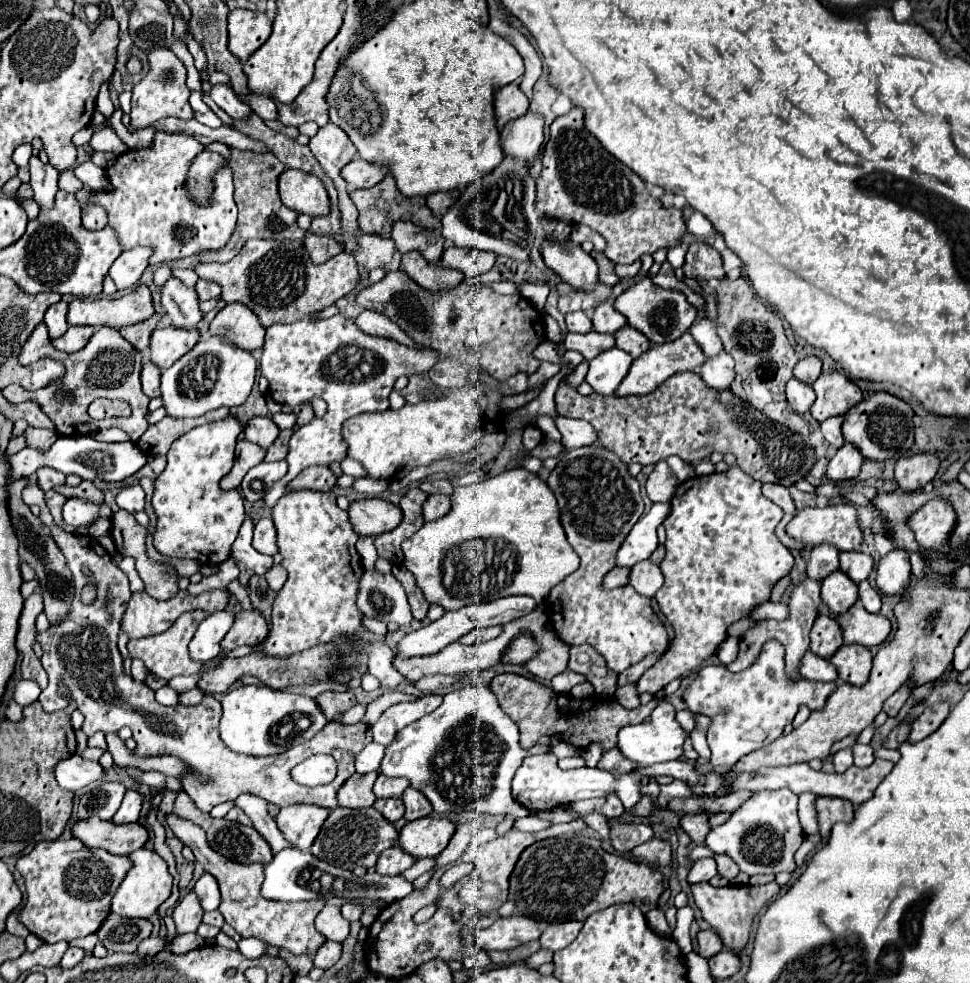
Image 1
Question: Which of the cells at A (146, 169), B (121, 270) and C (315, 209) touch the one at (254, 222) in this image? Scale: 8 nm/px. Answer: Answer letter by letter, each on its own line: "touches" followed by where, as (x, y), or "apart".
A: touches (237, 212)
B: apart
C: touches (279, 195)

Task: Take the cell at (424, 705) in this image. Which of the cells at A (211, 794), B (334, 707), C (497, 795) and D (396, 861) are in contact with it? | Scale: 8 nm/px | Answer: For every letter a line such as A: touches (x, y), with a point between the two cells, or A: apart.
A: touches (371, 733)
B: apart
C: touches (416, 720)
D: apart

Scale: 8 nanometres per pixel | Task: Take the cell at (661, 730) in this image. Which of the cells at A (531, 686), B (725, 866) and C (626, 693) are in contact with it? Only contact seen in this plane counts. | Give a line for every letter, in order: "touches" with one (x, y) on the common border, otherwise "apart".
A: touches (623, 727)
B: apart
C: apart

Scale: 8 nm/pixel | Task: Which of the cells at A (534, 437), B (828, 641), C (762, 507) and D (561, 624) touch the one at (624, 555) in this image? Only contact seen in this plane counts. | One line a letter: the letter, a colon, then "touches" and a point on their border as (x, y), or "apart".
A: apart
B: apart
C: touches (668, 514)
D: touches (624, 539)

